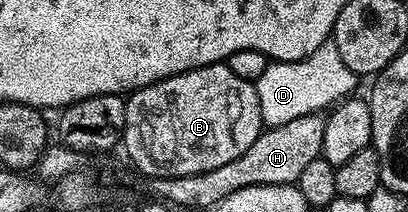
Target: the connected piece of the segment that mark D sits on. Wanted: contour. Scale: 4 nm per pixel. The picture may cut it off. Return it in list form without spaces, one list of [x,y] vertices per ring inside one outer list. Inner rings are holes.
[[[328,41],[313,49],[313,53],[301,61],[268,62],[265,73],[261,73],[254,84],[264,124],[275,127],[306,114],[326,112],[344,97],[350,96],[355,83],[357,76],[353,69],[341,61],[341,53],[337,53],[334,41]]]

